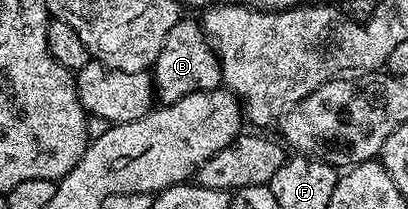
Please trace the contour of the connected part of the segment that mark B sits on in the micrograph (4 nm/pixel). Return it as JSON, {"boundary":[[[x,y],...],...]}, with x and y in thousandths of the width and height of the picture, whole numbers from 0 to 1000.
{"boundary":[[[446,77],[431,115],[422,115],[412,172],[402,172],[392,268],[382,268],[377,292],[373,368],[385,483],[397,498],[441,478],[471,440],[532,431],[544,411],[544,311],[495,144],[493,100],[475,91],[473,105],[471,91]]]}

